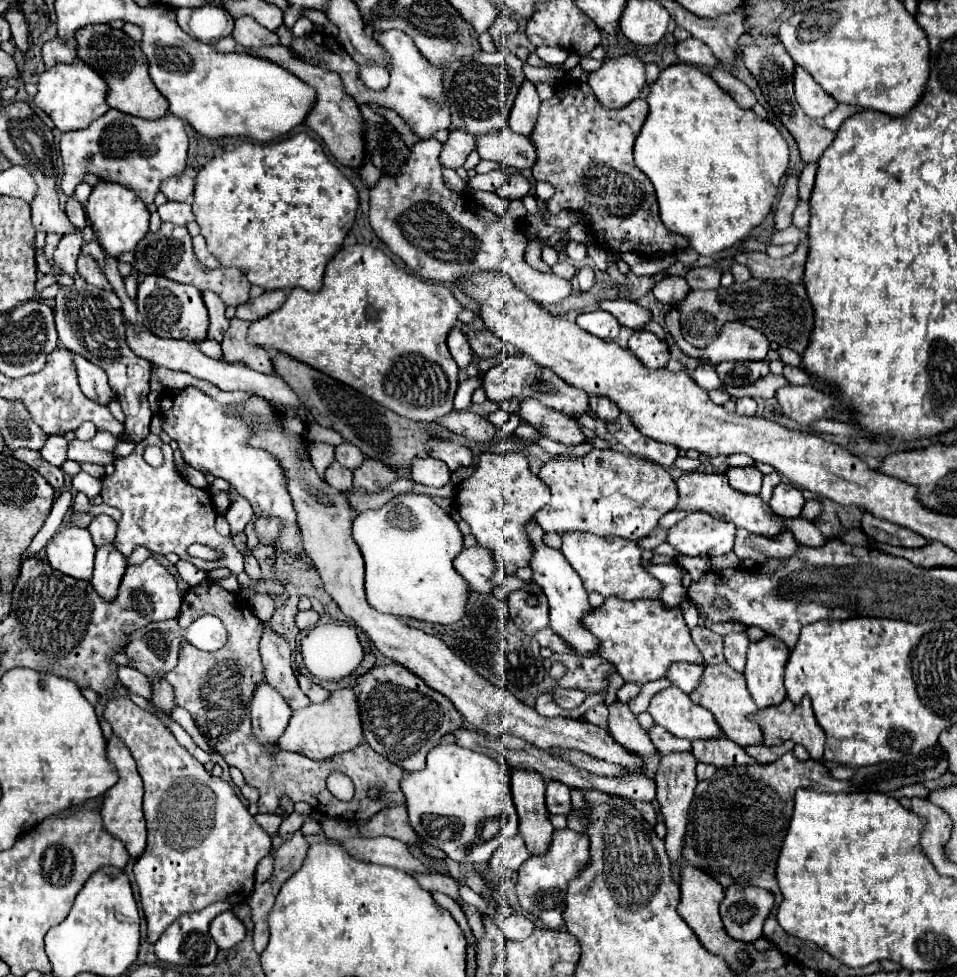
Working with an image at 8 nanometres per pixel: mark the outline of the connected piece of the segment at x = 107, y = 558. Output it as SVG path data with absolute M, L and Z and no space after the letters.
M102 544L96 550L96 560L94 560L94 576L92 576L92 586L104 600L114 600L118 592L118 584L124 576L128 560L118 552L114 544Z

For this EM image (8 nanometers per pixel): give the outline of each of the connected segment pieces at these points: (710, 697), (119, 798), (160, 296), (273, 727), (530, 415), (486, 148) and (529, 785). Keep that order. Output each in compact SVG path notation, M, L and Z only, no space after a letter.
M726 662L716 664L716 666L704 666L704 676L700 678L700 684L692 690L690 694L694 704L700 704L702 708L708 708L714 716L720 728L724 728L724 736L740 746L750 746L750 744L760 744L762 742L762 732L760 726L752 720L748 720L748 714L758 712L758 706L754 704L746 680L740 672L730 668Z
M112 736L108 740L106 758L116 768L118 782L112 788L108 788L102 796L104 830L110 832L112 836L118 836L118 840L122 844L126 844L126 850L132 858L140 858L144 848L146 848L146 822L144 822L144 814L142 814L142 780L140 780L140 774L136 770L134 758L130 756L128 748L116 736Z
M146 276L138 286L136 306L144 328L160 338L174 340L206 340L208 312L202 302L202 294L194 286L172 282L162 276Z
M262 680L254 688L248 710L252 720L252 732L256 734L256 738L264 744L274 746L276 738L284 732L292 716L292 708L288 706L288 702L274 686L268 684L268 680Z
M534 398L520 400L518 416L522 422L534 426L542 436L546 436L550 440L556 440L562 444L584 442L584 436L574 418L568 418L552 408L546 408L544 404L536 402Z
M510 128L488 136L478 136L476 150L482 160L494 160L502 166L512 166L518 170L530 170L532 164L536 164L536 146L530 136L516 134Z
M512 770L512 796L520 820L520 834L526 840L530 854L544 854L552 840L552 824L544 804L546 782L538 772Z

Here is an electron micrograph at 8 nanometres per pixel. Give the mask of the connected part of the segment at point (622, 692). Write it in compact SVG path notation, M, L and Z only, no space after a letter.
M624 682L624 686L620 686L620 688L618 688L618 700L626 704L626 702L628 702L628 700L632 700L638 692L640 692L640 686L638 686L638 684Z

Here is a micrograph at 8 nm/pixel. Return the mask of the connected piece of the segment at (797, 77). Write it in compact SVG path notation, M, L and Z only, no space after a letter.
M796 66L794 72L794 92L796 92L796 102L802 106L802 110L818 120L828 116L838 106L838 102L834 102L832 96L828 96L816 84L816 80L800 66Z

